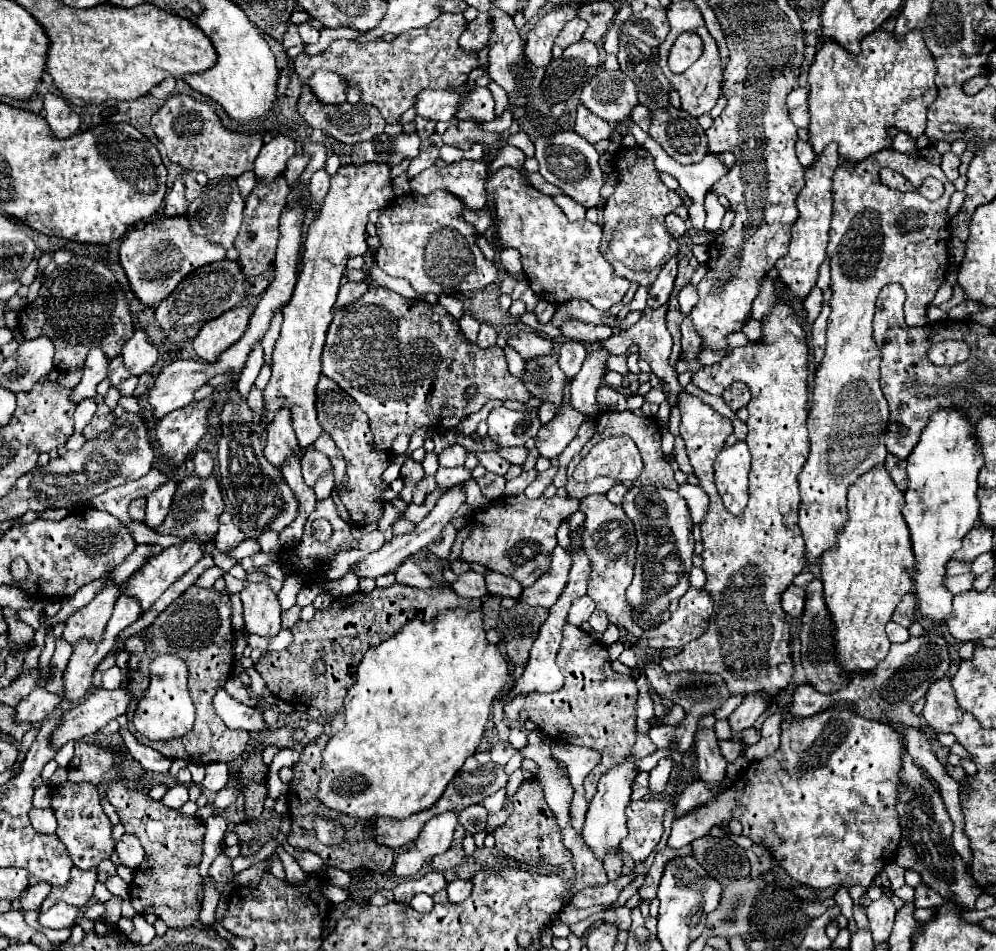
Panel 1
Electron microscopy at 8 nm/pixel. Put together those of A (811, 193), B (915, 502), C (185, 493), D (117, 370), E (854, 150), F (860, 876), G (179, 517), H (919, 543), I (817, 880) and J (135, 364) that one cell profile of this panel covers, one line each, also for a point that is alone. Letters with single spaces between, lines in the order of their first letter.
A
B H
C G
D
E
F I
J

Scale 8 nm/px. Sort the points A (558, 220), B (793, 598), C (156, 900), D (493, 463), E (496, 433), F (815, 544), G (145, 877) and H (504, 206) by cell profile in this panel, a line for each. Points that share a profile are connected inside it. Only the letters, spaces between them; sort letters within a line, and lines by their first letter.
A H
B
C G
D
E
F

